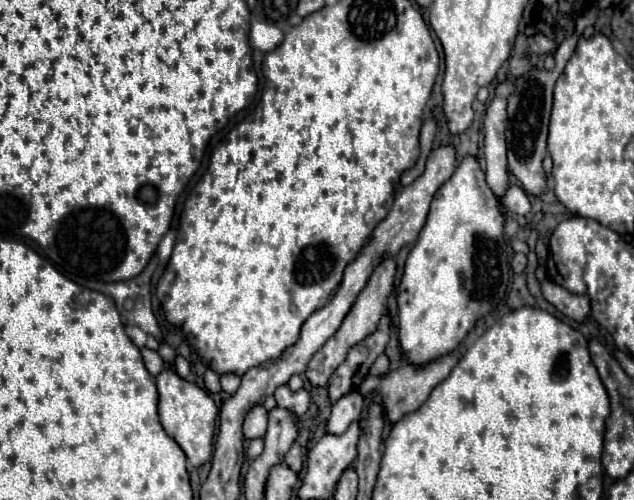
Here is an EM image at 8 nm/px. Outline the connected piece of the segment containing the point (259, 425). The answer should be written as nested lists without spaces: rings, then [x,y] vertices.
[[[255,405],[243,423],[243,435],[247,439],[257,439],[257,437],[265,437],[267,433],[267,409],[263,405]]]

